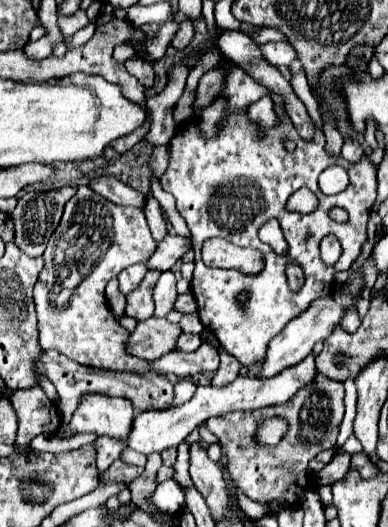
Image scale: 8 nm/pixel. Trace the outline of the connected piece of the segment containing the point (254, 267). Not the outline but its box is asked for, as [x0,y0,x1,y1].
[202,239,263,273]

